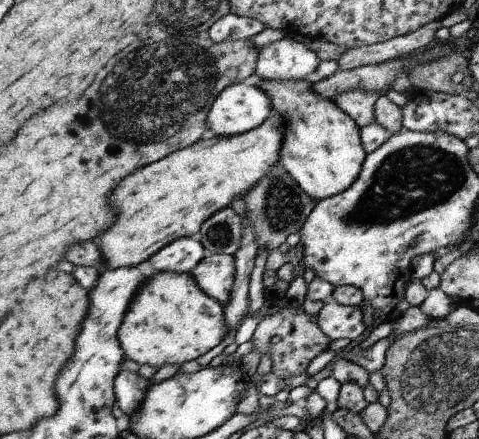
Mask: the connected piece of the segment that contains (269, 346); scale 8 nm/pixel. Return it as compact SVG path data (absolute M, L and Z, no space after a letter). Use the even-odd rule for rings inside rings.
M284 300L278 304L279 307L275 313L265 315L258 320L250 341L253 345L252 349L259 355L269 355L272 361L270 371L273 375L285 379L305 373L305 367L309 365L309 361L325 351L329 341L316 324L315 315L305 314L301 306L291 307Z

